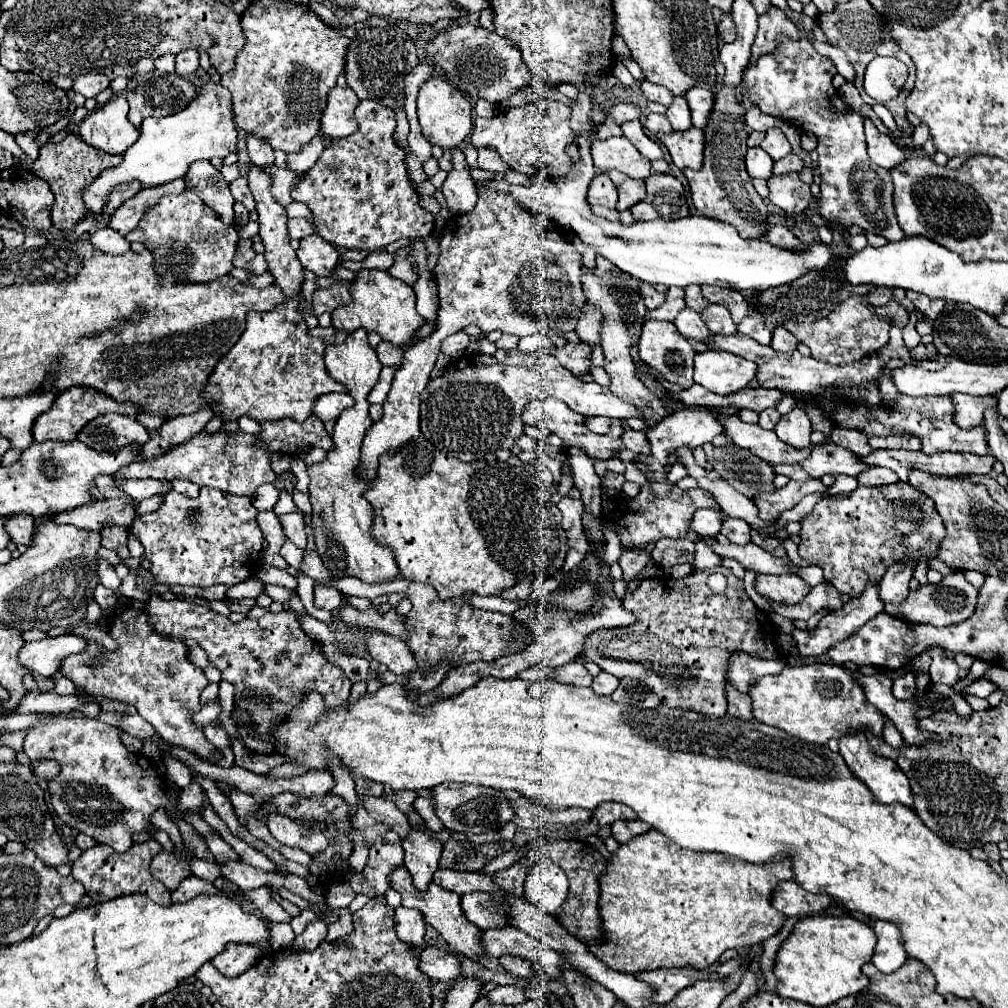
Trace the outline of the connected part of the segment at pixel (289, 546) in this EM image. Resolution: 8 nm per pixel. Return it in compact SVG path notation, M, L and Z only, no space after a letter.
M287 541L287 543L281 547L279 555L281 555L289 565L301 569L301 549L299 549L297 545L293 545L291 541Z

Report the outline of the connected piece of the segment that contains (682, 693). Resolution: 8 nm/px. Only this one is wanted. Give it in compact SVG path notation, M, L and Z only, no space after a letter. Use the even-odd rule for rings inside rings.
M727 567L705 569L699 573L691 573L683 579L667 577L663 581L663 589L661 589L661 577L645 579L637 585L635 591L627 591L625 607L637 615L637 623L625 629L603 629L593 633L587 641L587 653L583 655L583 661L593 661L603 671L619 679L635 677L643 681L669 707L693 709L709 717L721 717L727 711L727 701L725 701L727 669L725 667L731 659L731 651L745 651L761 659L779 657L775 647L777 633L773 625L769 623L767 615L761 609L757 609L755 603L747 597L743 583ZM711 573L723 573L727 577L727 589L723 593L713 593L711 587L707 585L707 577Z

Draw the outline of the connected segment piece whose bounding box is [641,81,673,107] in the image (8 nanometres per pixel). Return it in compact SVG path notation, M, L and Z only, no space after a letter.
M643 81L641 89L643 89L643 93L645 93L645 97L647 97L649 101L661 103L661 105L665 105L665 107L669 107L669 101L673 101L673 93L671 93L669 89L661 87L661 85L655 85L655 83L649 83L649 81Z

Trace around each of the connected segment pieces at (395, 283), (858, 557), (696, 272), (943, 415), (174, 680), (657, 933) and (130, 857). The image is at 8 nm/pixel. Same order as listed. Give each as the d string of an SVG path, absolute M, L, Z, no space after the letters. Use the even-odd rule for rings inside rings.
M363 269L355 275L351 283L351 301L337 307L331 313L333 329L351 333L355 327L365 327L367 331L377 331L385 341L393 345L409 345L415 331L425 323L425 319L415 311L415 291L401 279L391 277L387 271Z
M899 481L885 487L861 485L853 493L825 495L813 513L801 519L799 537L799 557L811 565L819 565L825 581L839 593L859 597L869 581L881 581L893 561L909 557L915 567L921 559L931 561L937 557L937 549L945 537L945 525L941 525L931 497ZM905 505L911 505L911 509Z
M593 107L591 113L589 113L589 121L593 125L591 133L585 133L585 135L575 135L573 141L567 145L567 153L573 161L573 169L569 175L565 177L557 177L557 179L549 179L549 181L539 181L531 187L519 187L519 185L511 185L507 183L505 179L491 179L491 181L477 181L477 185L489 185L491 189L495 191L509 191L515 201L525 207L527 211L533 211L533 213L541 213L545 215L547 219L555 221L557 225L561 223L569 223L569 227L573 229L573 233L579 235L579 239L591 247L595 247L595 251L605 257L607 261L611 261L619 271L623 273L629 273L631 277L639 279L639 281L645 281L645 283L651 283L651 285L665 285L665 287L687 287L691 283L695 285L725 285L725 287L731 287L731 289L737 289L737 291L751 291L751 289L771 289L771 287L779 287L779 285L785 285L789 281L795 281L797 277L803 277L807 271L811 269L823 269L827 267L829 261L833 261L835 257L831 255L831 251L827 249L825 243L815 243L815 245L809 245L807 251L787 251L787 249L777 249L773 245L769 245L767 241L745 241L739 237L739 233L727 225L727 223L721 223L721 221L715 221L715 219L709 219L709 217L703 217L703 215L689 215L689 217L683 217L683 219L671 219L671 221L663 221L663 219L655 219L655 221L637 221L633 225L623 225L623 223L611 223L603 217L597 217L589 203L585 201L587 199L587 189L595 177L595 167L593 167L593 161L591 161L591 135L597 131L595 127L601 125L605 121L605 111L601 107Z
M889 301L885 307L877 307L877 313L881 313L881 317L889 317L893 321L891 325L891 339L889 343L879 351L873 353L861 361L855 361L853 365L829 365L829 363L821 363L815 361L813 357L803 357L799 351L793 353L777 353L771 347L763 347L757 341L753 341L751 337L745 337L741 333L729 335L729 337L721 337L721 335L711 335L707 345L709 349L721 349L721 351L729 351L733 355L741 355L743 359L749 359L753 363L757 363L757 381L761 387L767 389L785 389L795 393L797 399L801 399L803 393L811 393L817 397L817 405L831 417L831 421L837 427L851 427L851 429L859 429L865 435L889 435L889 433L913 433L921 439L923 453L939 453L939 451L959 451L959 453L975 453L975 455L987 455L989 447L987 447L987 439L985 439L985 429L983 427L975 427L969 431L959 429L953 423L953 403L949 397L907 397L907 395L899 395L897 403L887 409L881 405L879 401L879 387L873 383L879 375L881 375L881 367L885 367L885 363L893 357L903 359L905 363L911 363L911 355L907 353L907 347L903 343L901 331L909 321L907 311L895 303Z
M129 607L125 613L115 615L115 621L109 627L109 635L119 641L117 651L107 651L95 641L89 641L85 653L69 655L61 671L67 679L75 685L83 687L89 695L115 699L129 703L137 709L137 713L155 727L155 731L173 745L193 749L197 755L205 757L207 761L221 759L221 753L215 749L213 743L207 741L203 731L193 725L193 713L201 709L199 695L207 687L207 677L199 667L189 661L189 649L185 641L167 639L155 633L145 617L145 611ZM89 659L97 659L101 665L97 669L87 667Z
M651 829L643 835L633 837L629 843L619 845L619 849L615 853L611 853L609 861L607 861L607 869L603 873L603 877L599 877L599 913L601 913L601 927L603 927L603 941L597 945L587 945L589 951L595 953L595 957L599 957L609 969L621 971L621 973L637 973L637 971L647 971L647 969L657 969L657 967L695 967L695 969L707 969L711 965L715 965L719 961L719 957L727 951L727 949L735 949L741 951L745 947L763 943L765 939L773 937L775 933L781 931L783 923L785 923L785 915L777 913L775 907L771 905L771 893L773 887L783 881L783 879L793 879L793 869L789 861L769 861L763 865L753 865L747 861L741 861L737 857L729 857L723 853L697 853L697 851L689 851L689 849L681 849L677 847L669 837L665 837L661 831Z
M149 839L139 845L131 845L129 851L125 853L117 853L109 849L109 845L95 845L83 851L81 857L73 863L73 877L85 887L87 895L91 895L95 903L105 903L121 895L143 893L159 905L171 905L171 891L165 889L165 885L161 885L161 881L157 881L149 871L149 863L153 855L159 851L161 851L161 843L155 839Z

